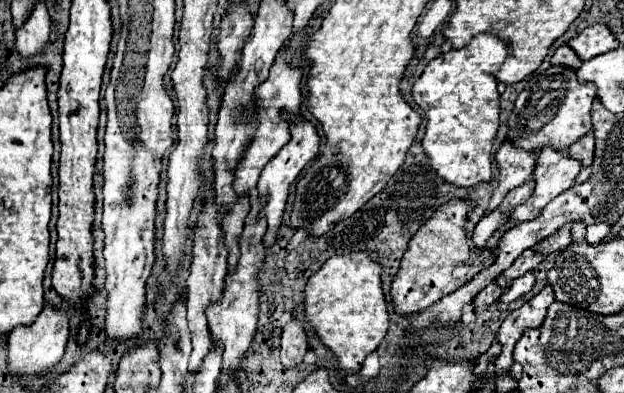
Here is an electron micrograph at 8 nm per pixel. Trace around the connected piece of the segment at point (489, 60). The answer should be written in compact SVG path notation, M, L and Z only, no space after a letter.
M482 33L466 47L452 49L430 61L412 85L412 97L428 119L426 135L422 139L424 153L436 175L456 187L474 187L492 179L492 143L500 115L496 73L506 57L506 43L490 33Z

